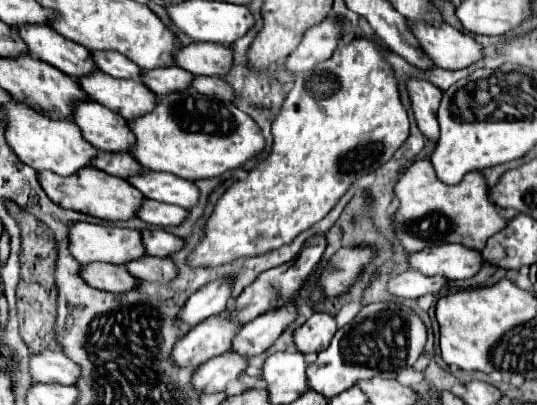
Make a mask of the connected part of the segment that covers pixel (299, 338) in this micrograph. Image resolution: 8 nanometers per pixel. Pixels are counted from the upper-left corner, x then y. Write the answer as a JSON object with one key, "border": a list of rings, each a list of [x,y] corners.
{"border":[[[314,311],[312,317],[296,329],[294,341],[300,353],[318,353],[326,349],[336,333],[336,319],[330,313]]]}

